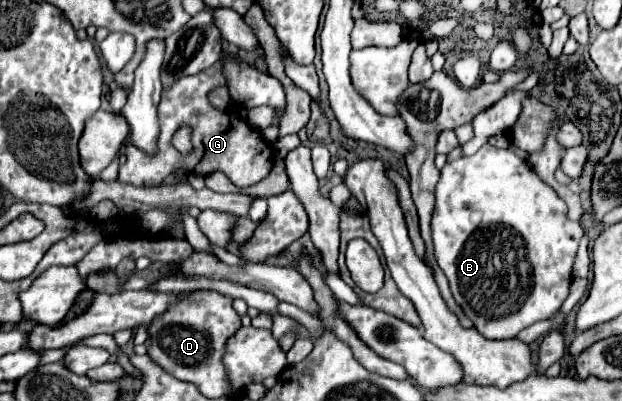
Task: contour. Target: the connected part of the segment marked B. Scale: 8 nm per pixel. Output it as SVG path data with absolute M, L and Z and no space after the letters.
M486 143L478 153L448 161L440 169L432 217L434 255L450 281L456 303L486 339L516 337L522 329L542 319L554 319L554 325L562 323L564 315L558 309L568 295L572 263L582 235L580 223L568 219L566 203L556 191L542 183L528 163L508 149L496 149Z

